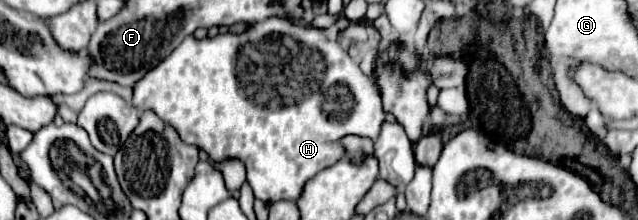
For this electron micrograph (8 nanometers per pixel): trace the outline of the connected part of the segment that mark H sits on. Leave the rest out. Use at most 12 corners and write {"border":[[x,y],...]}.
{"border":[[335,25],[189,35],[137,85],[181,141],[297,201],[375,141]]}

